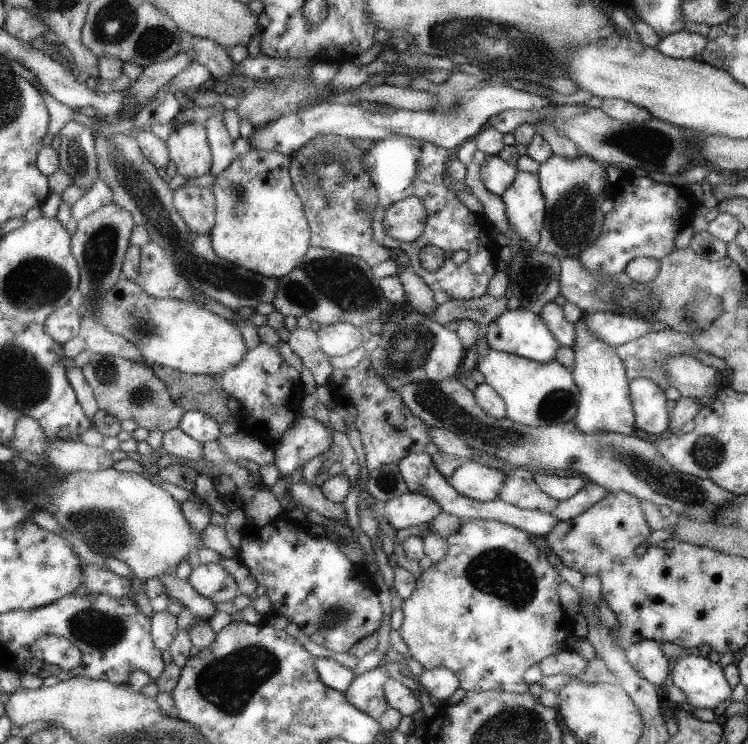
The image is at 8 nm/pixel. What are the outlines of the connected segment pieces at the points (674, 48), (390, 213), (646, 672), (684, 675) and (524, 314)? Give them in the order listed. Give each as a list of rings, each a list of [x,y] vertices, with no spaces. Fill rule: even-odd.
[[[684,30],[661,38],[658,50],[673,59],[692,59],[707,48],[707,42],[707,36]]]
[[[406,197],[386,209],[383,223],[392,238],[414,242],[426,229],[426,206],[422,199]]]
[[[641,640],[628,645],[625,649],[627,661],[639,677],[660,687],[670,674],[670,658],[660,648],[660,643],[653,640]]]
[[[706,655],[702,656],[685,656],[679,657],[675,662],[672,672],[672,682],[686,695],[686,702],[690,703],[693,708],[706,708],[714,710],[718,704],[728,702],[732,696],[732,685],[726,682],[726,674],[722,668],[710,660],[706,660]]]
[[[521,306],[515,310],[506,309],[484,328],[490,349],[502,351],[506,354],[520,355],[541,363],[555,359],[556,351],[560,346],[560,342],[540,314]]]

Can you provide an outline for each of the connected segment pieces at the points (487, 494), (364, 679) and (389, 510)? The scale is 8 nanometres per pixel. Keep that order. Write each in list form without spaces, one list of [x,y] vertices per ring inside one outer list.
[[[466,460],[451,477],[447,478],[447,481],[464,496],[484,502],[498,499],[506,479],[506,473],[500,469]]]
[[[387,664],[378,666],[355,676],[355,680],[351,682],[350,688],[346,689],[344,694],[361,711],[378,720],[389,708],[383,689],[389,676]]]
[[[408,491],[386,502],[384,517],[398,531],[429,523],[442,511],[440,503],[435,499]]]

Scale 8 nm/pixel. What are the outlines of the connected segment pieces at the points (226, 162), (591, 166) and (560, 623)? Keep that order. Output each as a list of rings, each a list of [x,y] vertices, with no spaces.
[[[223,113],[214,114],[207,120],[206,126],[213,156],[212,170],[208,173],[214,174],[214,176],[225,171],[236,157],[232,138],[222,119]]]
[[[552,154],[540,163],[537,173],[546,198],[546,224],[536,247],[557,256],[560,260],[576,259],[599,238],[605,215],[600,211],[604,190],[611,188],[606,167],[586,155],[566,158]]]
[[[469,519],[462,528],[446,540],[446,558],[423,570],[416,582],[415,592],[402,604],[403,623],[399,629],[408,646],[410,656],[425,669],[446,667],[459,678],[459,686],[466,692],[510,691],[528,693],[524,672],[562,648],[575,650],[578,642],[572,636],[564,618],[560,598],[556,596],[558,582],[564,579],[538,552],[534,540],[520,527]]]

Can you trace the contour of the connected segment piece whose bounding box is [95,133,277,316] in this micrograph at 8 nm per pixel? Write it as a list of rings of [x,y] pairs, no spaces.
[[[126,133],[113,138],[95,134],[95,151],[96,170],[112,190],[114,204],[125,208],[136,224],[146,228],[150,241],[171,252],[175,267],[194,291],[206,294],[243,316],[255,313],[256,307],[262,302],[272,302],[277,294],[277,279],[226,263],[214,252],[210,235],[193,233],[175,209],[168,181],[158,175],[157,168],[150,161],[145,160],[136,138]]]

